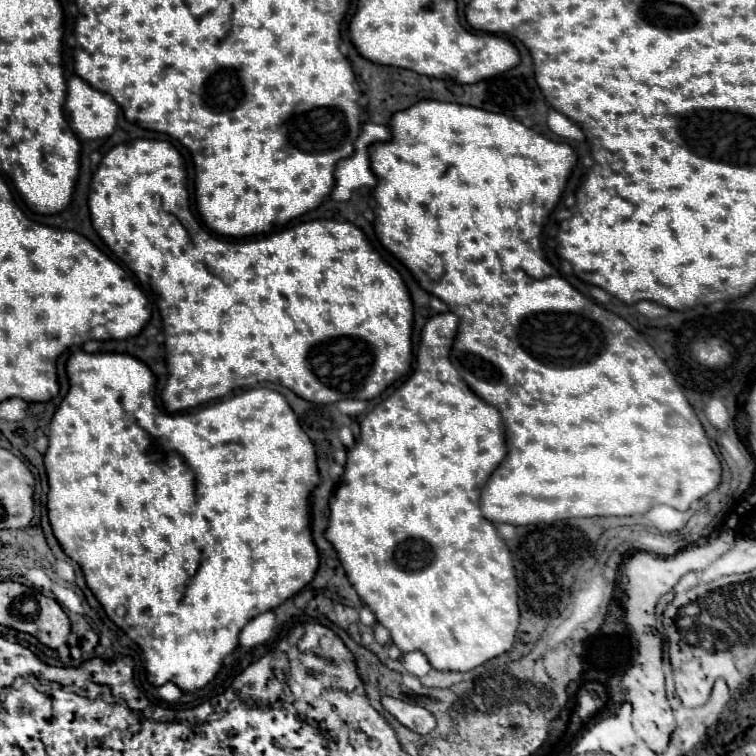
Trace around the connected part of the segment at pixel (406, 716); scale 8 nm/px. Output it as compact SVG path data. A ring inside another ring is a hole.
M381 697L381 705L403 727L407 727L407 729L411 729L411 731L415 731L419 735L425 735L435 727L435 717L427 709L423 709L419 705L411 705L411 703L393 699L393 697Z

